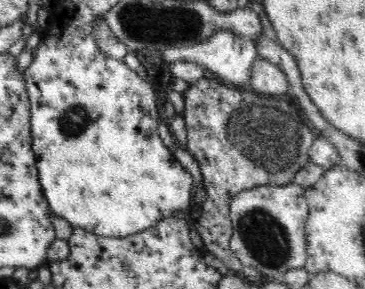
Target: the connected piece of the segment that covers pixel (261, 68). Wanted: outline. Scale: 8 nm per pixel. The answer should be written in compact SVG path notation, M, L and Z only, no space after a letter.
M258 57L250 70L250 89L264 95L285 95L289 90L286 75L276 61Z

